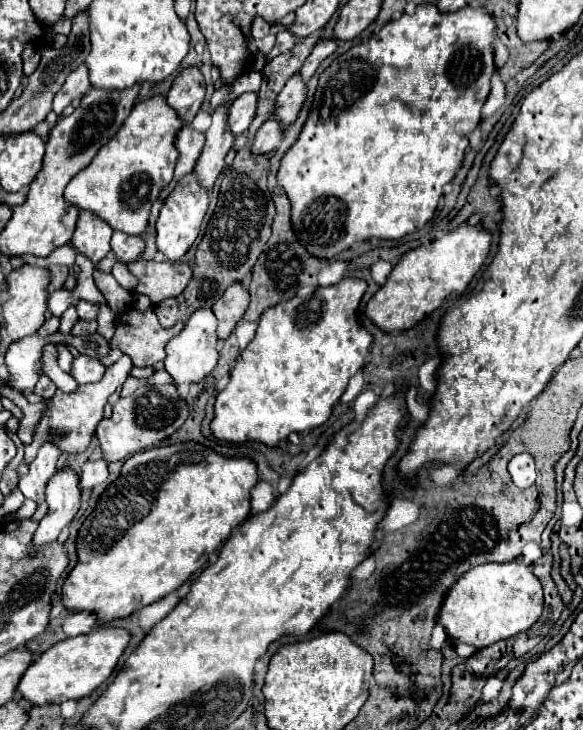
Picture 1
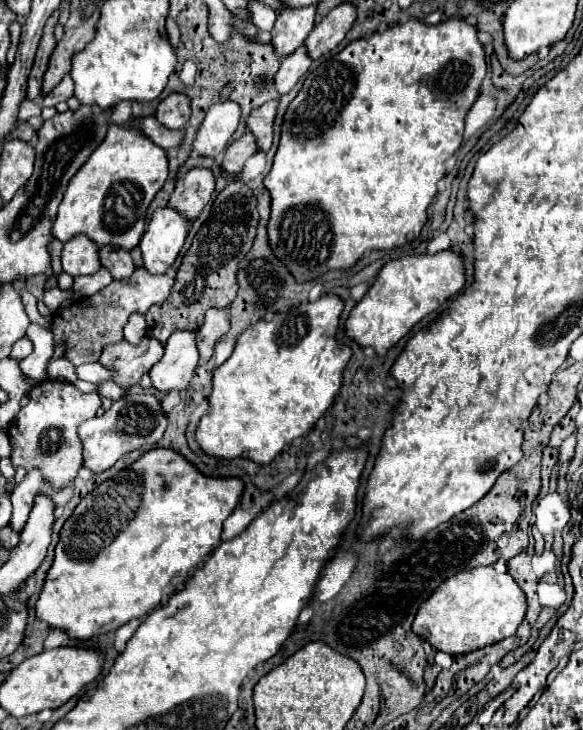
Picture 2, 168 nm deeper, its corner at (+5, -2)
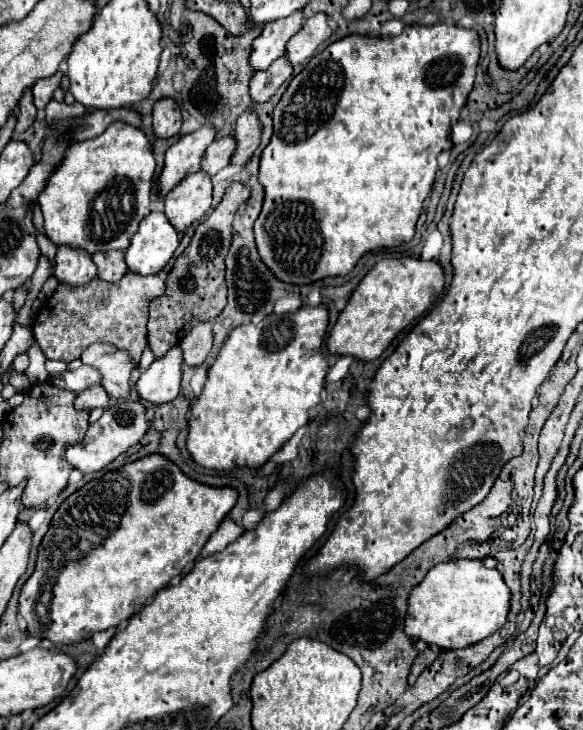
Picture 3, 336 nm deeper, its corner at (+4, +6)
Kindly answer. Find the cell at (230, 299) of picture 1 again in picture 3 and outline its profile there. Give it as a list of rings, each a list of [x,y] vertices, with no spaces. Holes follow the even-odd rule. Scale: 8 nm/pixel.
[[[202,322],[194,326],[182,340],[182,358],[186,366],[198,366],[206,360],[212,348],[212,322]]]

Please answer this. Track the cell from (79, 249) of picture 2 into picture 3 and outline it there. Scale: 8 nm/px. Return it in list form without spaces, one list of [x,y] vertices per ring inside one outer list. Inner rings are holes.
[[[60,246],[54,262],[54,278],[64,286],[84,286],[96,278],[96,266],[82,250]]]

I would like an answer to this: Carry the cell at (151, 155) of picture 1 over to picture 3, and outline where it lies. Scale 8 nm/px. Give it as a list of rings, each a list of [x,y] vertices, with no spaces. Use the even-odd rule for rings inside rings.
[[[114,122],[104,134],[72,144],[66,160],[38,196],[46,236],[56,246],[70,246],[88,254],[128,248],[140,220],[150,214],[154,172],[156,162],[150,142],[134,126]]]

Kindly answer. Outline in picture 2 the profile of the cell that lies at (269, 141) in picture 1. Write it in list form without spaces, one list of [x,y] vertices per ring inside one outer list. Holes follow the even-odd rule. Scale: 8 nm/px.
[[[245,132],[239,140],[235,140],[223,156],[219,156],[219,162],[221,162],[221,168],[229,174],[239,174],[241,168],[245,166],[247,158],[251,158],[255,152],[257,152],[257,140],[251,132]]]

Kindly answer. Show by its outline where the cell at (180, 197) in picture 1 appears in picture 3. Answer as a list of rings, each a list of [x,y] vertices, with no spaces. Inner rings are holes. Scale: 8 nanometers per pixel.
[[[150,212],[124,252],[128,270],[140,276],[158,274],[172,258],[178,242],[180,234],[172,228],[164,212]]]

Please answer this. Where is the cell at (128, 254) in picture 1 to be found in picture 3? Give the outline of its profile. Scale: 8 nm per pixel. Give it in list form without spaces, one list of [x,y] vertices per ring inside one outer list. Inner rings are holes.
[[[118,250],[94,252],[92,258],[98,268],[96,276],[104,282],[118,282],[128,272],[126,262],[124,262],[124,252],[118,252]]]

